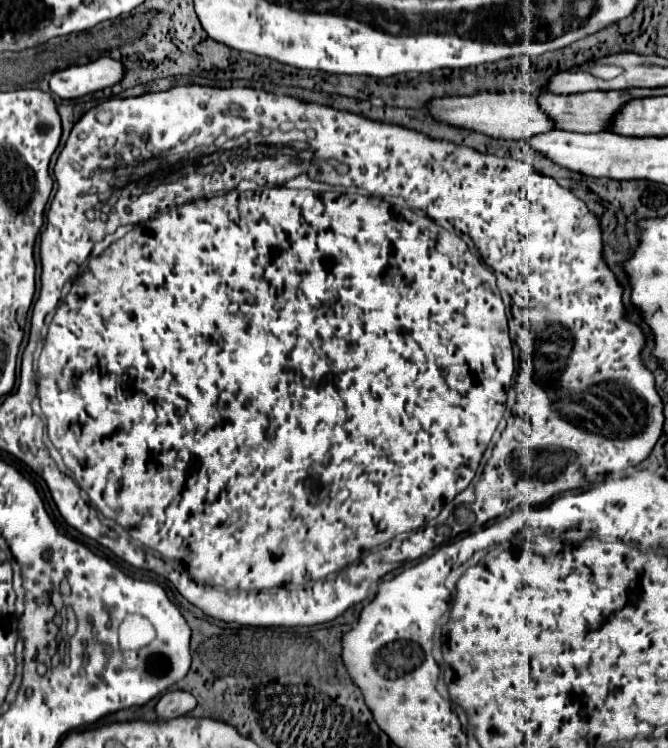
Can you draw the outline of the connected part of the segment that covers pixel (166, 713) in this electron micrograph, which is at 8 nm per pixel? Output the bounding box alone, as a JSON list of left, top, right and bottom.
[156,690,196,720]

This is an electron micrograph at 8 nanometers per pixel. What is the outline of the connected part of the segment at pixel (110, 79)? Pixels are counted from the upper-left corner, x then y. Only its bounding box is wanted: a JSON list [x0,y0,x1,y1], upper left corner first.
[50,58,124,98]

